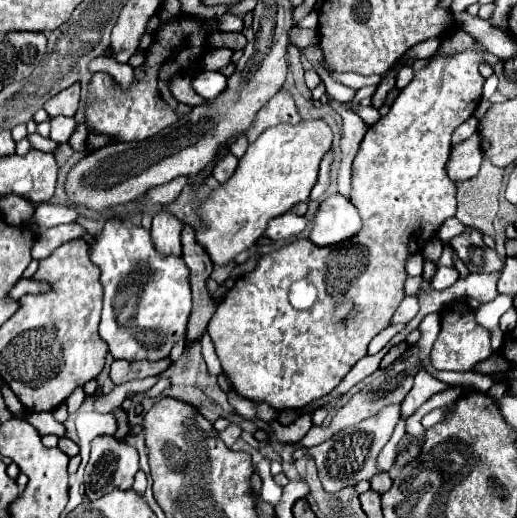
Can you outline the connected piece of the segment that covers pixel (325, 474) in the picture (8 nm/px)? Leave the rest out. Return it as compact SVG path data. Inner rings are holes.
M389 405L389 407L381 409L381 413L377 413L369 421L363 421L357 427L341 429L339 433L335 433L325 443L313 447L311 457L315 459L317 475L323 483L323 489L327 493L337 493L345 487L351 487L351 485L359 483L359 481L371 481L371 477L375 473L379 473L377 455L385 447L385 443L389 441L397 421L399 421L399 405ZM355 449L357 449L357 453L355 453Z

